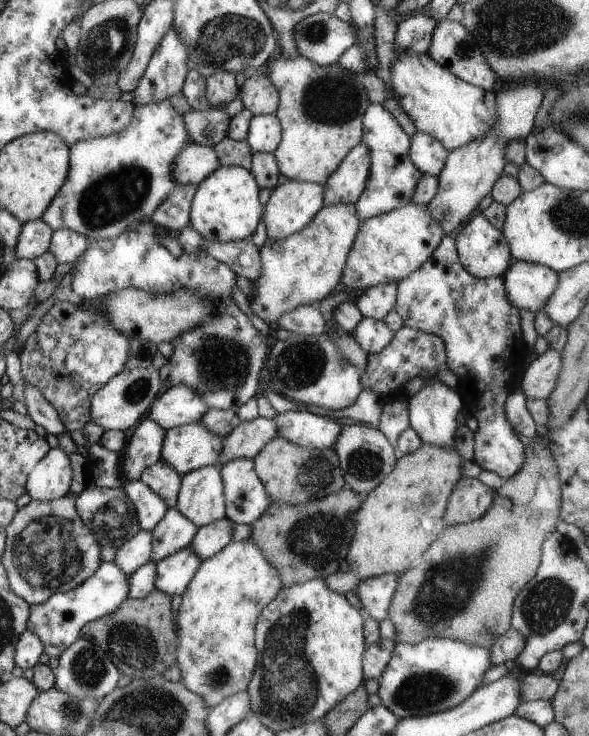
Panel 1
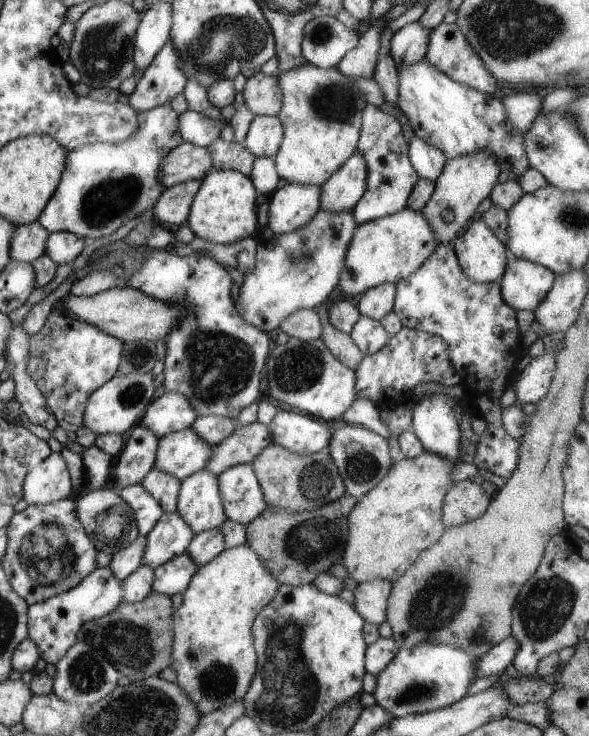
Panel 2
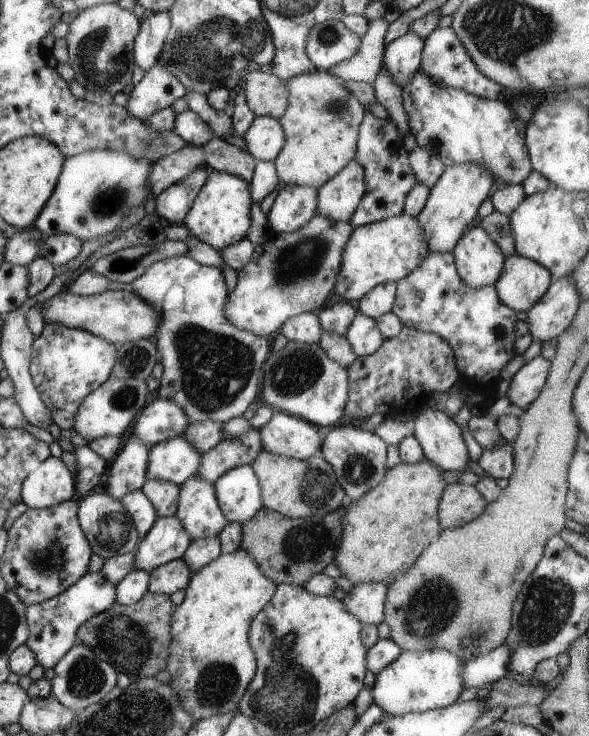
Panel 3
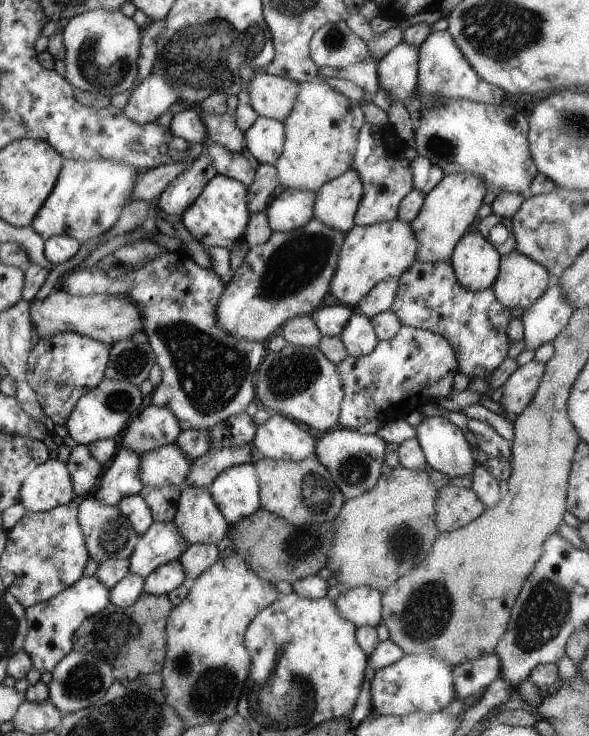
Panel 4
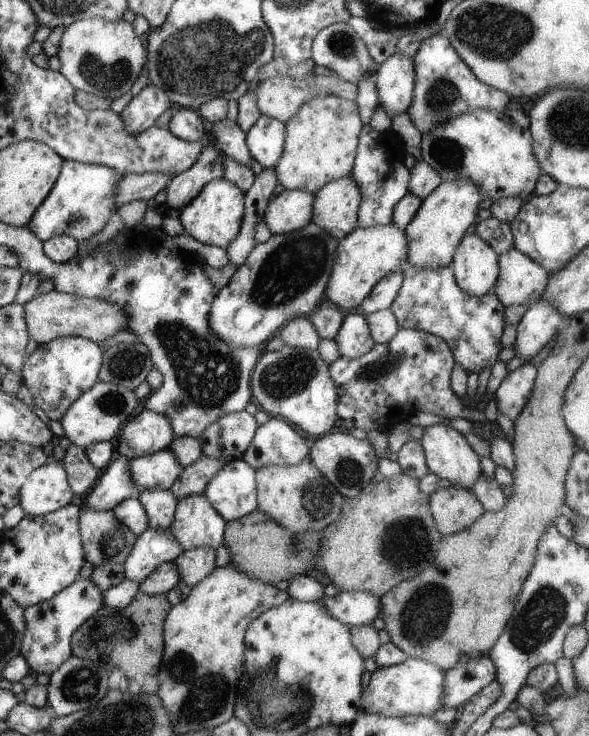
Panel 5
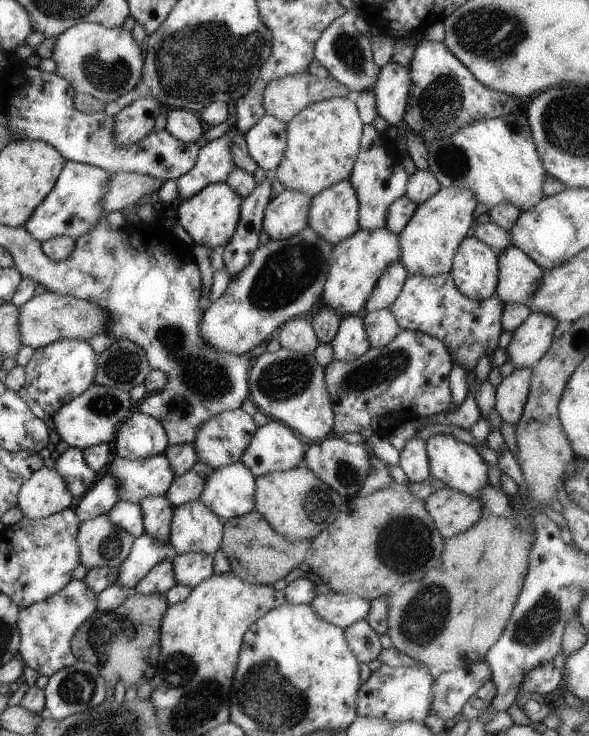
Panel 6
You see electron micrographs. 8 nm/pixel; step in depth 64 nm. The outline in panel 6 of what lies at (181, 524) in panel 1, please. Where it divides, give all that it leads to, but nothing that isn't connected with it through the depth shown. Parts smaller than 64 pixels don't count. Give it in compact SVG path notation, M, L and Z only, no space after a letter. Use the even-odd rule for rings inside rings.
M144 533L135 538L128 556L119 566L116 584L122 589L134 590L143 576L159 562L172 560L178 553L168 543L160 543Z

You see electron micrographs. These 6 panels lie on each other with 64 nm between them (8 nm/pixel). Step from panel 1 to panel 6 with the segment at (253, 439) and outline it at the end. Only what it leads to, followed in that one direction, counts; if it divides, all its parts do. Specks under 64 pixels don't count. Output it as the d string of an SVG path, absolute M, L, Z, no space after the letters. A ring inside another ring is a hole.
M197 462L183 475L176 475L174 482L169 486L165 497L173 507L186 504L188 501L199 499L200 493L204 488L206 477L213 471L207 464Z

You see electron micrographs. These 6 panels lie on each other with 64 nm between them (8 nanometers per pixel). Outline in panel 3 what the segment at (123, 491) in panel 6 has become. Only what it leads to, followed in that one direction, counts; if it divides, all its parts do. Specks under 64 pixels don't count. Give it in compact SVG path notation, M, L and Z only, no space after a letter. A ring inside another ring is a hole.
M182 435L179 437L162 441L155 444L149 450L146 479L156 479L159 481L170 481L180 486L186 482L187 478L195 475L200 464L202 454L199 453Z

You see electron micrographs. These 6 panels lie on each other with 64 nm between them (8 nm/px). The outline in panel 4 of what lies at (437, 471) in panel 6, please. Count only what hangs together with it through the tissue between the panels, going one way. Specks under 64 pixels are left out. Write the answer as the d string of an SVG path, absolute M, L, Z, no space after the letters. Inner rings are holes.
M427 417L415 429L431 470L447 474L449 478L472 478L479 463L474 460L471 444L458 426L442 417Z

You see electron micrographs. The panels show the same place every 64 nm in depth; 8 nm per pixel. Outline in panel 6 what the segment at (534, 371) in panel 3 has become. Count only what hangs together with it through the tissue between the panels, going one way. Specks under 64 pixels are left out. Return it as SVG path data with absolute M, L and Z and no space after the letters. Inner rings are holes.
M531 368L514 369L507 378L501 380L495 390L495 409L501 419L514 428L521 419L530 381Z

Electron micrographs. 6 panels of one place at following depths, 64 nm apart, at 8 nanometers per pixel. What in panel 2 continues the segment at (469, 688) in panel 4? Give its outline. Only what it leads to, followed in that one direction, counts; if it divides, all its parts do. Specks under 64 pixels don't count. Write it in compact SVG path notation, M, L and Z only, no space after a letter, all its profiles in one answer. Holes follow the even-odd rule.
M513 634L508 636L507 639L496 643L484 656L479 658L473 678L477 679L492 675L504 678L504 671L508 668L508 664L513 661L518 649L519 643Z

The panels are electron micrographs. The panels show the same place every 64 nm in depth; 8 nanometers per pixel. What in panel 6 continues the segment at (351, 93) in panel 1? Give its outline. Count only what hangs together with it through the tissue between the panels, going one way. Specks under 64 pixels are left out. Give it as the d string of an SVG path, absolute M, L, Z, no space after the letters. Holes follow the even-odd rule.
M332 97L309 104L287 123L287 149L275 170L277 179L286 189L303 192L309 197L316 196L334 183L348 179L359 153L363 125L357 104L348 97Z

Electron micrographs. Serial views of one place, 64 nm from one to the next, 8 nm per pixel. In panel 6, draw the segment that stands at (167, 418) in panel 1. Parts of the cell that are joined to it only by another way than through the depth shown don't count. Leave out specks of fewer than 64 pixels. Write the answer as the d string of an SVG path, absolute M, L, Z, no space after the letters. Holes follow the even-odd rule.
M140 412L122 422L111 443L116 456L130 460L162 454L170 446L162 423Z

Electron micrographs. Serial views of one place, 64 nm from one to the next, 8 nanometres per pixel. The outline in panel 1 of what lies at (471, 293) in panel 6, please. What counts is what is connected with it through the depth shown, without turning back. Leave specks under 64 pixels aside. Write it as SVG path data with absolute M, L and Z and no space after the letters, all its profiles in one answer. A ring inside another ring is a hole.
M481 212L458 232L455 245L463 267L479 279L502 277L513 260L503 232Z

